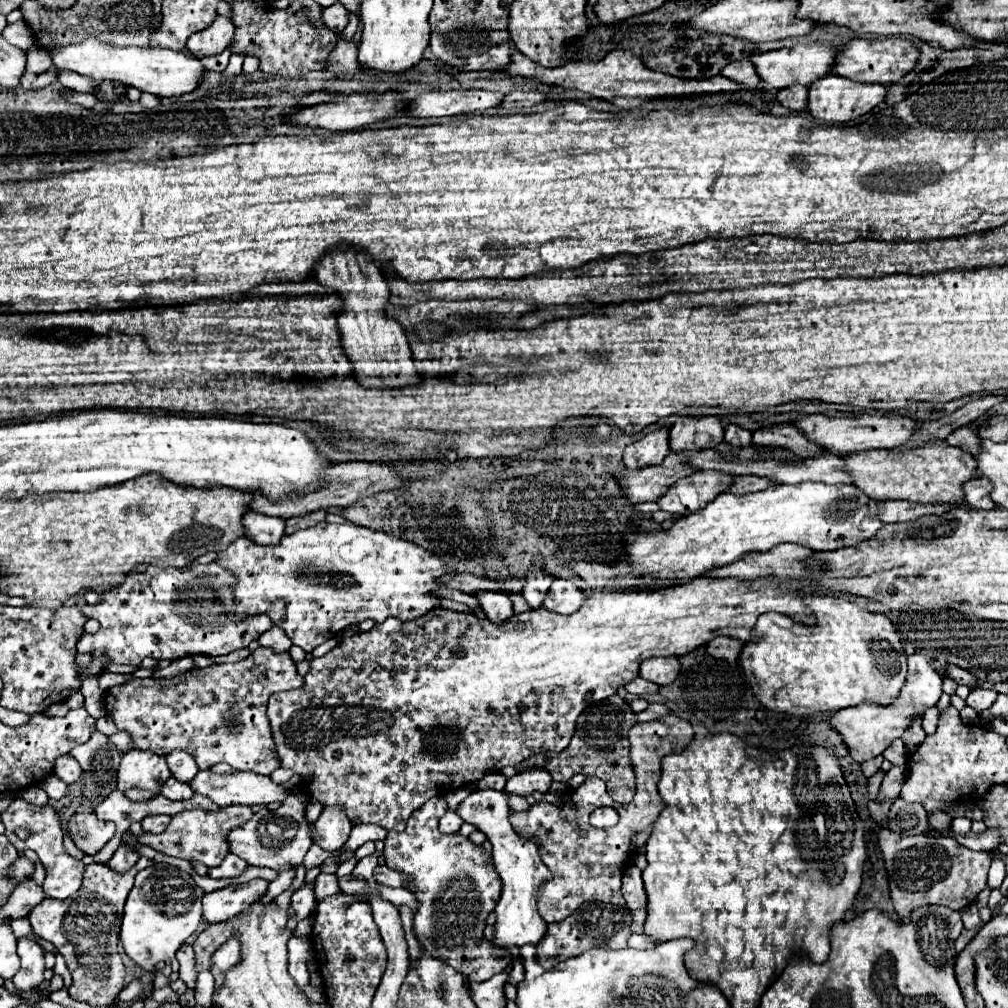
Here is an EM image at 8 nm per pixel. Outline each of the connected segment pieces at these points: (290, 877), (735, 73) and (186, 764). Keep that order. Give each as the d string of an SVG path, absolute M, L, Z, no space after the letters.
M289 869L279 872L278 877L269 884L268 893L261 898L260 901L256 901L250 905L253 907L255 905L267 906L276 896L280 895L284 891L288 890L294 880L295 870Z
M745 57L745 59L741 59L741 61L729 63L729 65L721 71L721 75L727 77L727 79L731 79L731 81L743 83L743 85L747 85L747 87L751 87L751 89L755 89L755 87L759 85L759 81L761 81L749 57Z
M173 751L173 753L169 753L165 757L165 761L167 761L171 773L179 781L185 781L185 783L189 779L193 779L193 775L197 775L197 771L199 771L199 767L195 765L195 759L189 753L185 753L185 751Z

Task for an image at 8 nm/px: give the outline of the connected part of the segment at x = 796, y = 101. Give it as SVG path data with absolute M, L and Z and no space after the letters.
M795 83L791 87L779 89L777 99L783 107L787 107L791 111L803 111L807 107L807 87Z

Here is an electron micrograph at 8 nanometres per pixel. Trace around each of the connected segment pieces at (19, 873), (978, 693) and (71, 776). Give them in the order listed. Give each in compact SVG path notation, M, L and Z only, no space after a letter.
M20 856L11 866L9 877L15 879L19 884L21 881L23 881L23 879L32 877L34 868L34 864L30 860L24 856Z
M973 689L965 701L975 711L983 711L983 709L987 709L987 707L993 705L993 701L997 699L997 695L999 693L995 689Z
M63 755L63 757L57 759L53 773L55 773L59 779L63 779L67 785L71 785L71 783L75 783L75 781L81 779L83 769L81 769L81 765L79 765L71 755Z

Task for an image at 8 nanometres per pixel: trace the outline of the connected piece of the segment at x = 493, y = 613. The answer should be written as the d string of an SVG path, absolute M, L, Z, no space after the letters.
M477 591L475 599L483 607L487 619L493 623L501 623L513 615L513 603L509 593L503 591Z

